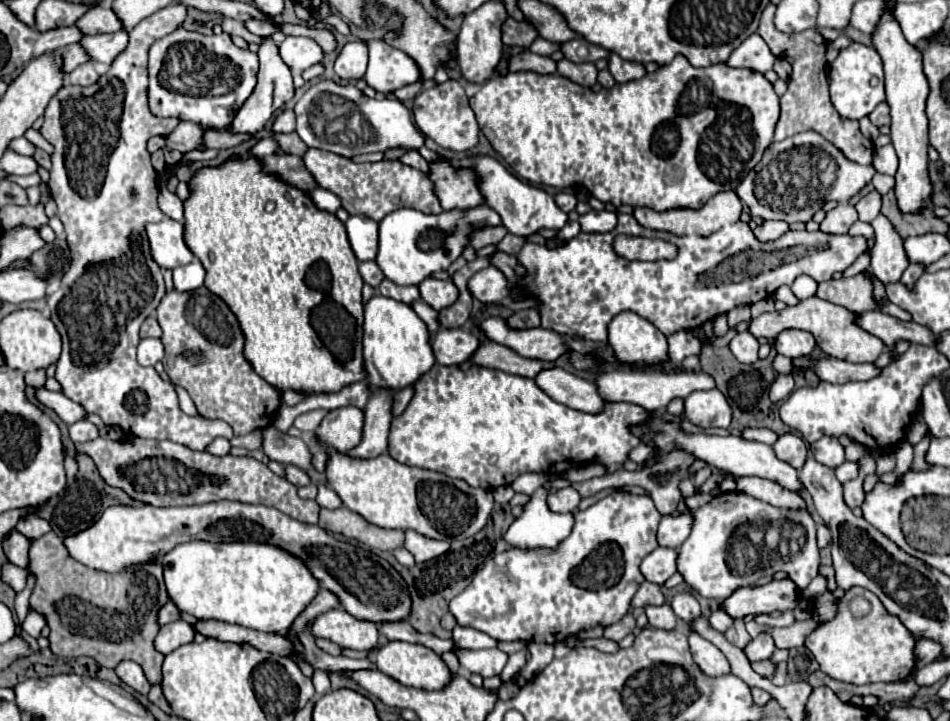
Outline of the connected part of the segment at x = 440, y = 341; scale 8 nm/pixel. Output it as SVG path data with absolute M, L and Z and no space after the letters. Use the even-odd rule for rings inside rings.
M440 328L436 338L432 340L434 356L444 366L466 362L478 346L480 346L478 336L464 328Z

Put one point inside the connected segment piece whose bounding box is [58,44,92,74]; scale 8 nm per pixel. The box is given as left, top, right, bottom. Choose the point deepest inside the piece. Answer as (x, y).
(73, 56)

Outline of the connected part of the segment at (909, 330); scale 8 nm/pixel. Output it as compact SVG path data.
M860 312L858 326L862 326L862 330L878 336L886 346L894 346L900 340L908 340L912 344L934 346L934 334L928 328L924 328L916 322L902 322L898 318L882 314L882 312L870 312L870 314Z

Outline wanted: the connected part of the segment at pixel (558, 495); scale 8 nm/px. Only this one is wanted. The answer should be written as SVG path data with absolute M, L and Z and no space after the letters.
M572 486L548 494L548 506L554 512L572 512L578 508L578 504L580 504L580 494Z

